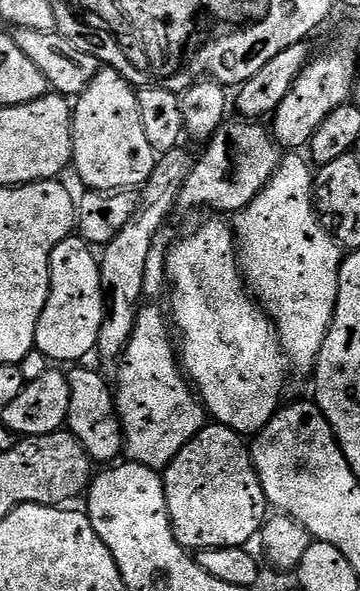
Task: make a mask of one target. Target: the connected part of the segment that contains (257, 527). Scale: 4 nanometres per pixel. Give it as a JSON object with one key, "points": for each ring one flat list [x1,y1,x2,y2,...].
{"points":[[217,424,203,426,202,431,170,461,164,471,164,481,170,523,176,540,184,549,197,552,233,546,246,548,253,538,255,541,259,537,268,517,268,503,254,467,251,447,247,439,232,428]]}

